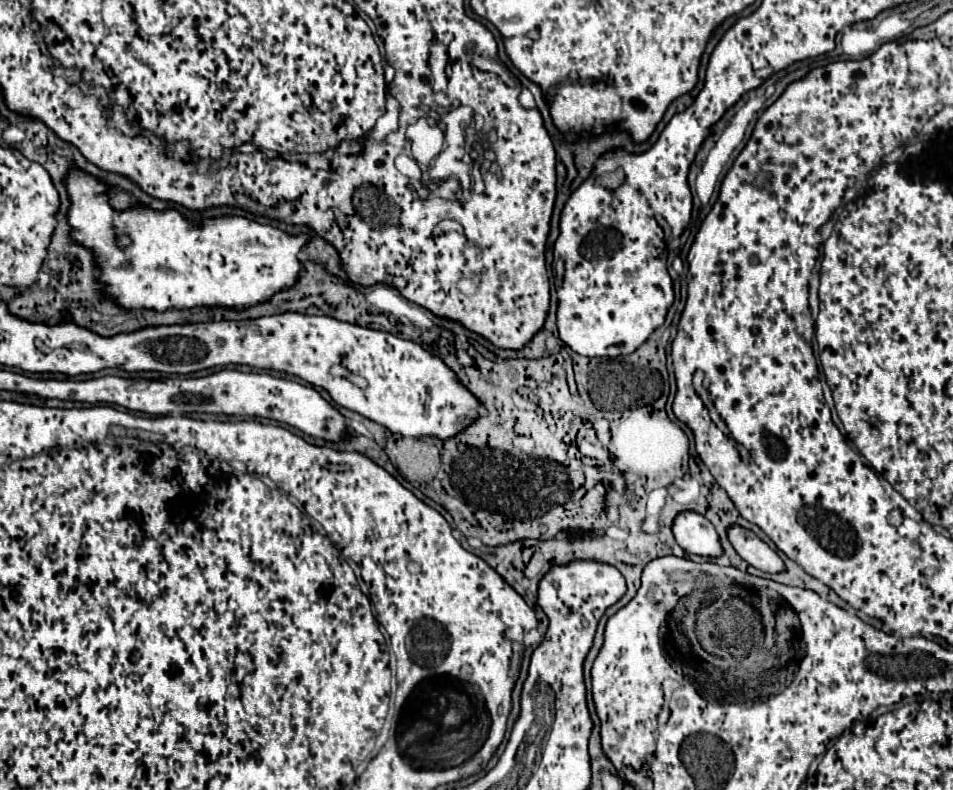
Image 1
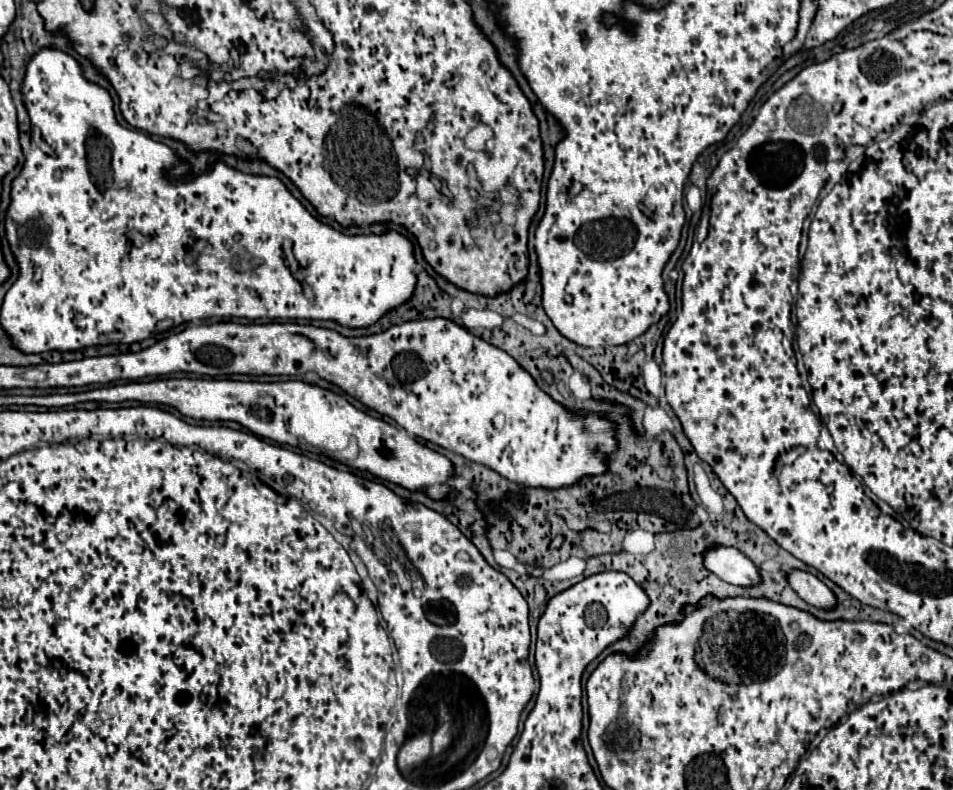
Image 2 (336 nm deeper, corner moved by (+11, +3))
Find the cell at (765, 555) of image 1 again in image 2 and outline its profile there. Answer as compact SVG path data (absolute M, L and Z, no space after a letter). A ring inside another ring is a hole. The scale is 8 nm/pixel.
M792 570L792 572L788 572L786 580L788 580L790 588L796 594L800 594L800 598L806 600L808 604L824 608L824 610L834 608L836 598L834 598L832 590L822 580L818 580L814 574L802 572L802 570Z

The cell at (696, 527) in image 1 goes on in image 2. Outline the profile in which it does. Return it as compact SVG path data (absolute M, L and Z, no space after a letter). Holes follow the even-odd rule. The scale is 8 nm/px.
M712 544L712 548L706 548L704 566L718 578L736 586L754 586L760 582L758 568L732 546Z

